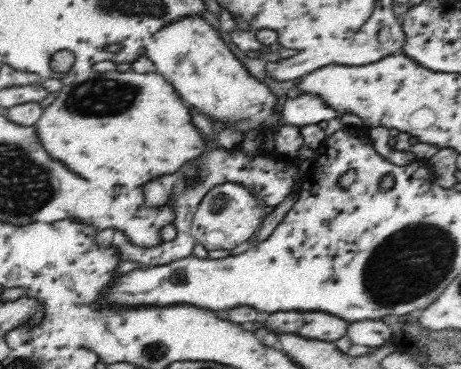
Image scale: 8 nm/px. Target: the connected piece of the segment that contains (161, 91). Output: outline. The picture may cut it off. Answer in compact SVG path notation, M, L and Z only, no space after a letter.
M91 71L82 83L63 85L53 101L46 105L34 123L35 133L41 148L47 155L73 171L75 175L87 179L91 187L101 189L113 199L111 215L117 215L115 205L127 205L127 189L139 189L149 179L157 175L171 175L179 171L181 165L191 161L203 151L203 141L197 135L189 119L187 104L183 105L175 95L176 89L157 71L145 74L133 71L121 73Z

